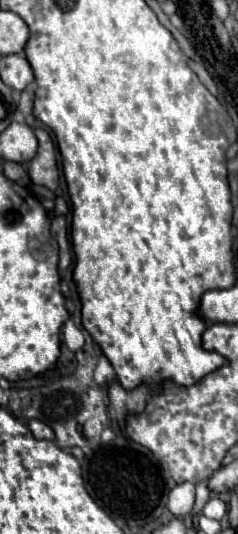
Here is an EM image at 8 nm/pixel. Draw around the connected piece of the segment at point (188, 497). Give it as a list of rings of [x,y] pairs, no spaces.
[[[193,483],[175,485],[168,494],[167,507],[177,517],[191,515],[193,505],[195,505],[195,485]]]

